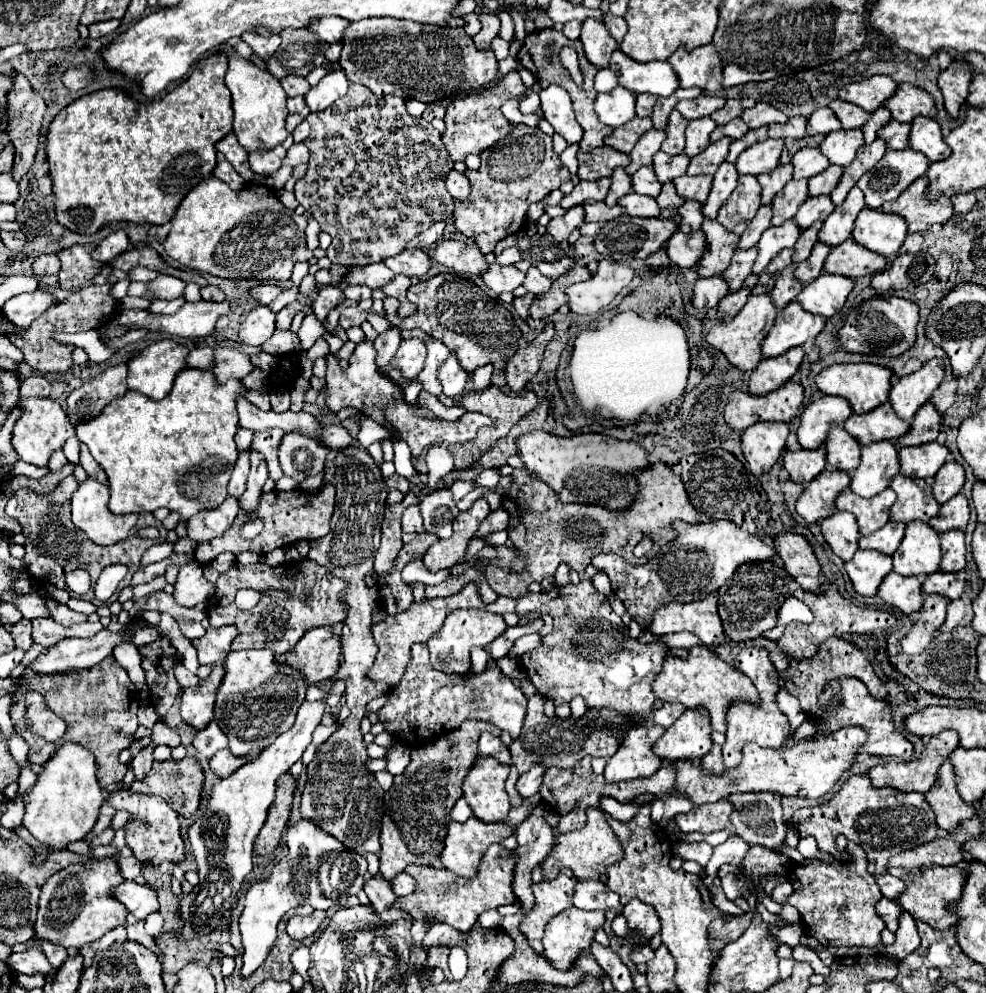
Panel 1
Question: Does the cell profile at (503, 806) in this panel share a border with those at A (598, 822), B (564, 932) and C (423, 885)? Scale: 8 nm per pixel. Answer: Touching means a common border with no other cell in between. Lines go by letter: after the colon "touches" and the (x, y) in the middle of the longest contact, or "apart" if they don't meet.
A: apart
B: apart
C: apart

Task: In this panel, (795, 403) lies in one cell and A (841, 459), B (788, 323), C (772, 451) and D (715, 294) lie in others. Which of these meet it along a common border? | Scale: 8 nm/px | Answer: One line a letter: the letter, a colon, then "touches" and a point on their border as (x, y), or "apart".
A: apart
B: apart
C: touches (764, 421)
D: apart

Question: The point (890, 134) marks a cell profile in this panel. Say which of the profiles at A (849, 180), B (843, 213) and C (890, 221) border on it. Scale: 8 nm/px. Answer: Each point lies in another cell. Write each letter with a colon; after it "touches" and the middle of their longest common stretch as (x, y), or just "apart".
A: touches (883, 141)
B: apart
C: apart

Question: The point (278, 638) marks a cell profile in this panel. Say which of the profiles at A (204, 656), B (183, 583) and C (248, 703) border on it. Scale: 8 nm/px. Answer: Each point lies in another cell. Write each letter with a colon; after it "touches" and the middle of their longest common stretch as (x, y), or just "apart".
A: touches (226, 625)
B: touches (212, 593)
C: touches (255, 648)

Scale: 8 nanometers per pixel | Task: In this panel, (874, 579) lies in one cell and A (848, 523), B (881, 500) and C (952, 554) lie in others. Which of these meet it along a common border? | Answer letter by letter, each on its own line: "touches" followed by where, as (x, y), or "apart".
A: touches (852, 557)
B: apart
C: apart

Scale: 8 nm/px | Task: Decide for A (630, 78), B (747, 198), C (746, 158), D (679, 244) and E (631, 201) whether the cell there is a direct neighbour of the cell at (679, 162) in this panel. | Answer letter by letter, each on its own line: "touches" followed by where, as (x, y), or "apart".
A: apart
B: apart
C: apart
D: apart
E: apart

